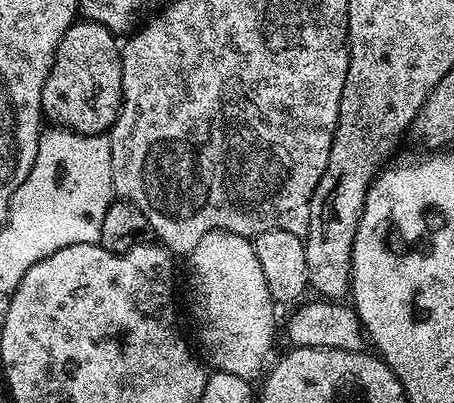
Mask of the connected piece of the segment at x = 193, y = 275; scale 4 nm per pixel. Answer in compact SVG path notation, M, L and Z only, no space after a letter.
M210 231L186 262L190 313L201 356L213 370L255 380L274 339L277 308L253 242L247 236Z

